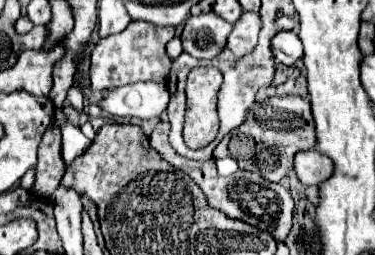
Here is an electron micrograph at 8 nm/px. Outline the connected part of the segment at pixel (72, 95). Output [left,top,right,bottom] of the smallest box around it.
[67,87,83,113]

